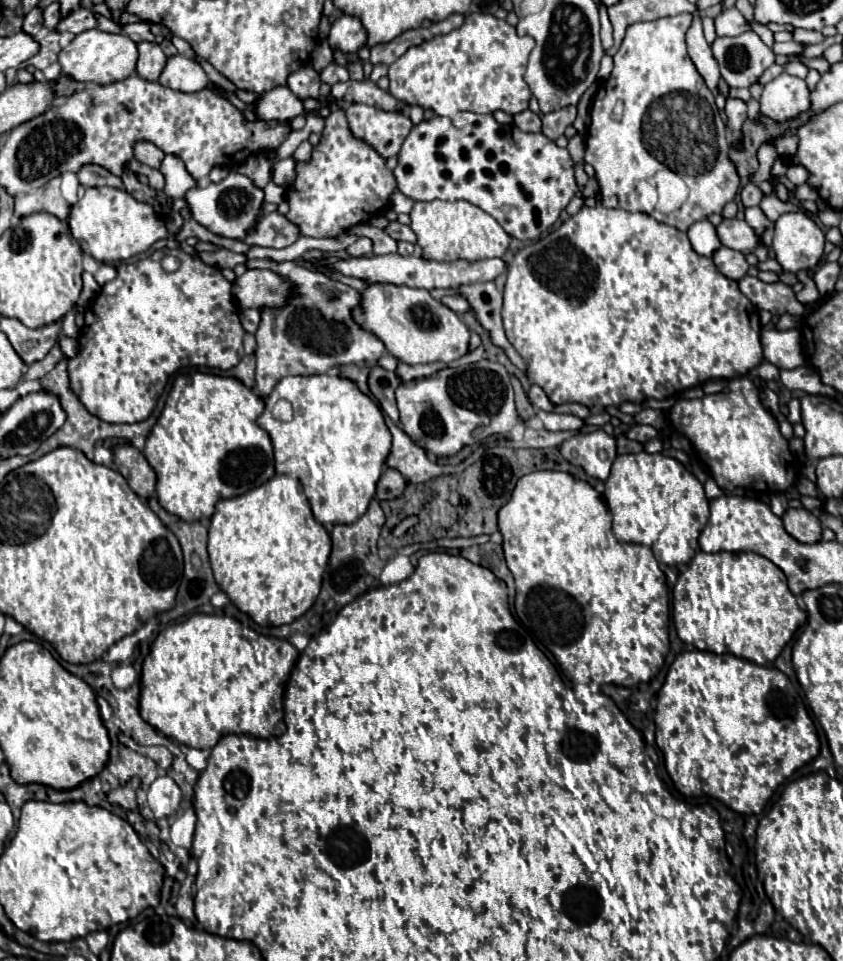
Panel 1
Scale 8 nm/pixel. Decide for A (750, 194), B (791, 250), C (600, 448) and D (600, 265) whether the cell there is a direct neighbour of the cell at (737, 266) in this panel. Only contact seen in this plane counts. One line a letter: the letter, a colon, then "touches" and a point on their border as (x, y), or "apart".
A: apart
B: apart
C: apart
D: touches (721, 272)

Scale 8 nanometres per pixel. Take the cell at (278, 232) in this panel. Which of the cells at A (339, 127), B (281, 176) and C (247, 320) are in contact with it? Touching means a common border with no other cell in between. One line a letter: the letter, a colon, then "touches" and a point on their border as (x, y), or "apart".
A: touches (295, 225)
B: apart
C: apart

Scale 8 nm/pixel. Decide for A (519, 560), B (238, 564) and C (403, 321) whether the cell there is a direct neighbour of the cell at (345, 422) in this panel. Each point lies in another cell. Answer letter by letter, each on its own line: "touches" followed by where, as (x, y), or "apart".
A: apart
B: touches (306, 497)
C: apart

